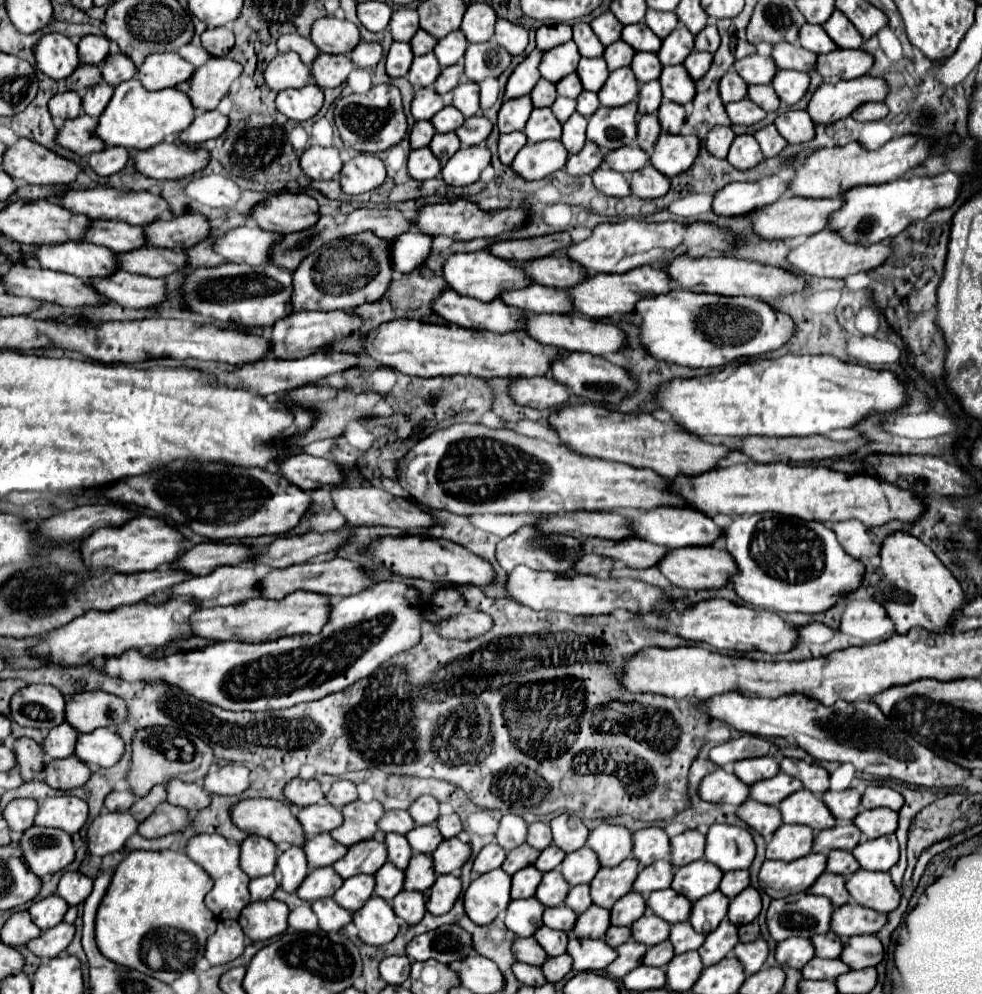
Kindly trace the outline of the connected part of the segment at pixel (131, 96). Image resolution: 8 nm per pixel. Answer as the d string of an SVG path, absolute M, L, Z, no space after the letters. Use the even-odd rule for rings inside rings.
M137 79L123 81L115 87L115 93L105 107L105 111L99 115L99 123L95 127L95 135L111 145L119 147L131 147L131 149L149 149L157 143L161 143L167 135L177 135L183 129L191 125L195 117L195 109L185 97L185 93L177 89L163 89L163 91L145 91L141 89L141 83Z

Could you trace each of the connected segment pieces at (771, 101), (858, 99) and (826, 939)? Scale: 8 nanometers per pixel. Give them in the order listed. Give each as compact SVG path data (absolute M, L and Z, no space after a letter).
M749 85L747 99L751 99L755 105L759 105L767 113L779 109L779 105L781 105L781 101L771 85Z
M857 77L851 81L823 83L815 89L807 113L817 125L831 125L843 117L849 117L857 105L867 101L883 101L887 85L879 77Z
M831 931L825 935L813 935L811 943L815 949L815 957L821 957L821 959L837 959L843 945L841 939Z

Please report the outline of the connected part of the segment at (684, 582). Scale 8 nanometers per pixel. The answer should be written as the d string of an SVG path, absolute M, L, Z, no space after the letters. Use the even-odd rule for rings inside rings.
M721 545L673 549L657 563L657 567L681 589L723 587L727 585L729 571L737 571Z

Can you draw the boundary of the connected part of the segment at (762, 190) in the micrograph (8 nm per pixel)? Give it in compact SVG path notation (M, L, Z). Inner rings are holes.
M777 175L767 177L759 183L729 183L713 195L711 209L719 217L747 215L755 209L761 209L781 195L785 195L787 183Z

